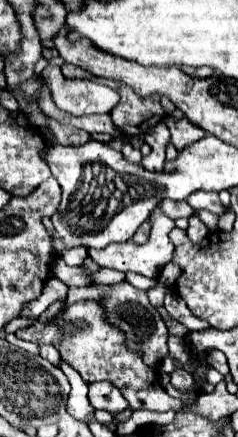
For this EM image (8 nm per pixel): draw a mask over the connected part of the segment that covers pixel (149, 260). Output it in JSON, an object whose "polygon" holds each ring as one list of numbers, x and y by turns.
{"polygon":[[154,209,152,213,152,227,150,227,150,237,146,243,142,245,136,245,132,241,126,241,126,243,110,243,106,249,92,249,88,251,88,255,100,265,100,267,108,267,108,269,116,269,116,271,122,271,122,273,140,273,144,277,150,277,150,279,156,279,160,275,160,269,172,261,172,255,174,255,174,243,170,241,168,233,174,229,174,221,168,219,166,215,160,215,160,209]]}

